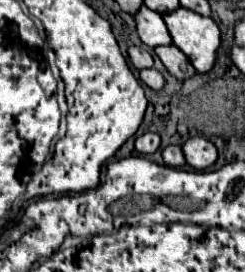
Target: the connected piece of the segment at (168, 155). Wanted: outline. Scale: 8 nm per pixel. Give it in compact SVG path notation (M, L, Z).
M167 145L167 147L163 149L161 157L163 157L163 161L165 161L167 165L171 165L171 167L183 167L183 165L185 165L185 157L183 157L183 153L181 153L181 147L177 147L177 145Z

